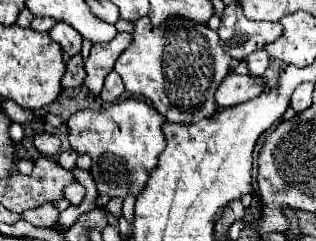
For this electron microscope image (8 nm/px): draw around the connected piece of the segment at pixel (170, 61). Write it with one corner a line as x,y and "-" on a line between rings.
149,18
133,22
133,40
115,62
125,90
145,96
167,122
199,122
217,110
215,90
229,74
231,56
221,48
219,36
207,24
171,18
167,26
153,26

